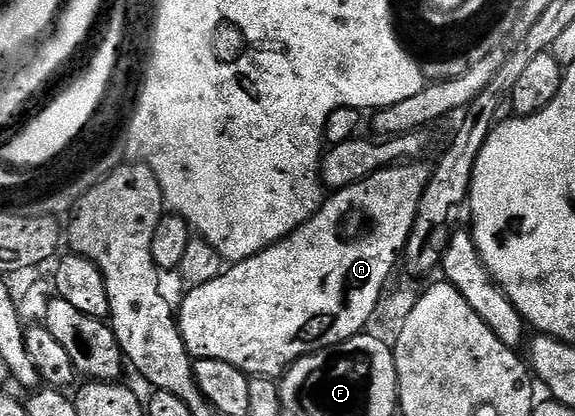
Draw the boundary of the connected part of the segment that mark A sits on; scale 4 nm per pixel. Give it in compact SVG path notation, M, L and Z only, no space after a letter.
M423 163L390 165L387 169L382 169L361 179L361 183L353 183L353 187L334 190L324 200L323 206L305 224L291 232L288 237L273 243L268 249L249 259L228 264L217 279L213 279L209 283L190 286L186 290L188 293L184 295L183 302L177 305L177 320L181 339L187 350L191 352L192 358L221 359L221 363L233 363L233 367L237 367L242 373L248 374L252 378L279 379L299 358L308 357L310 353L319 353L322 349L331 349L333 346L345 343L364 332L368 328L367 324L370 323L371 316L375 313L375 308L379 305L379 300L383 297L383 288L386 287L391 272L394 271L395 265L397 269L400 264L401 254L413 231L413 223L417 219L417 207L421 203L421 195L427 184L431 182L431 169L419 164Z

